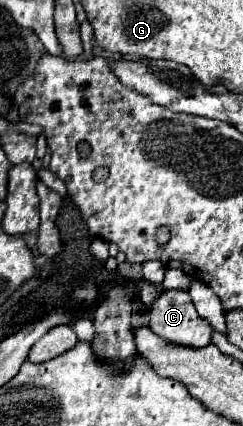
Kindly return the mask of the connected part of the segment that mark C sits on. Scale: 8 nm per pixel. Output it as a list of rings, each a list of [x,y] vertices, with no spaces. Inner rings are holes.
[[[165,290],[149,314],[149,328],[159,338],[187,348],[205,348],[211,342],[211,326],[197,314],[187,292]]]

